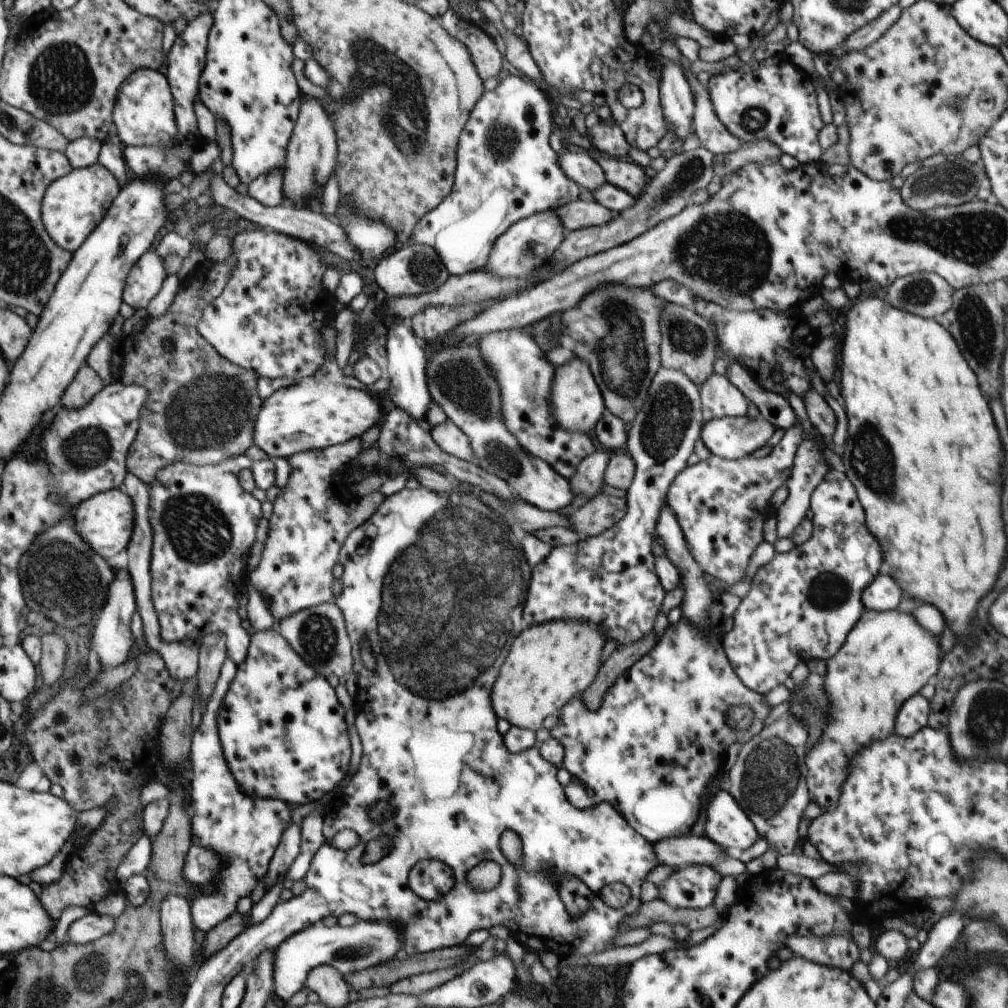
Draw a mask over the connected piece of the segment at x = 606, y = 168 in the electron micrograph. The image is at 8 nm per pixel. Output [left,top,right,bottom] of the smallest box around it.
[578,148,648,198]

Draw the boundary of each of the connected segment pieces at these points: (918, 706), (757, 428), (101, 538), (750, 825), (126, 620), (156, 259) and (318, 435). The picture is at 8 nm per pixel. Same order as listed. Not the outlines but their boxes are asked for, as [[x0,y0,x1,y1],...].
[[895,694,929,737],[701,417,775,460],[73,489,136,560],[704,788,759,850],[92,569,136,668],[125,252,166,311],[252,378,386,459]]

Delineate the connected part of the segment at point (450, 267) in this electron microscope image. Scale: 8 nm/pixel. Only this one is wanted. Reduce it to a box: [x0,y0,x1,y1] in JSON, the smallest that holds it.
[411,76,582,276]

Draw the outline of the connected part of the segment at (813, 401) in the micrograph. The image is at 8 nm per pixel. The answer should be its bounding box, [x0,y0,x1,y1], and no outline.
[802,389,837,439]

